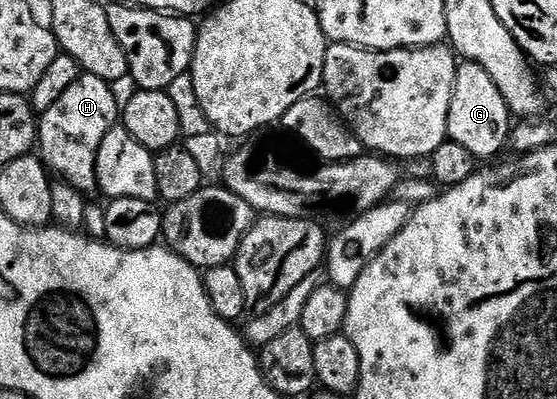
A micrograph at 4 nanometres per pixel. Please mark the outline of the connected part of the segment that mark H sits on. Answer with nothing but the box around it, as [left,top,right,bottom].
[39,72,119,195]

